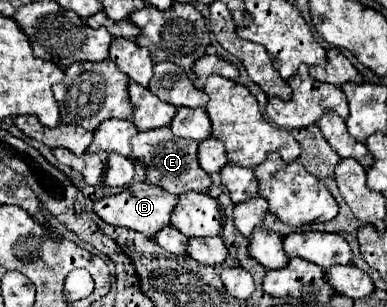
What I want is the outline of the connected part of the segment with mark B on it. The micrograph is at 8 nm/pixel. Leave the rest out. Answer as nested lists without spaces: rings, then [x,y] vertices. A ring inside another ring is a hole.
[[[137,182],[137,184],[131,184],[129,188],[125,188],[123,192],[115,194],[115,196],[107,196],[107,198],[97,200],[93,210],[103,222],[107,222],[111,226],[131,228],[131,230],[143,232],[147,238],[153,238],[155,232],[159,232],[165,226],[169,226],[171,208],[175,208],[175,200],[179,200],[179,198],[169,194],[169,192],[165,192],[159,186],[147,184],[147,182]]]

